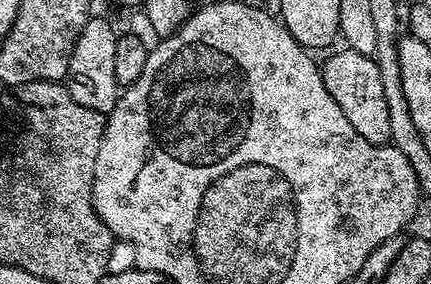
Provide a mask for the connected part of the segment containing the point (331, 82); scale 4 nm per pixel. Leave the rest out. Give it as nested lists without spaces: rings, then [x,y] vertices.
[[[342,47],[340,51],[335,53],[326,64],[320,65],[327,94],[331,94],[335,102],[339,102],[339,110],[347,114],[351,126],[355,126],[355,130],[359,130],[359,134],[363,134],[367,142],[390,143],[391,121],[387,115],[387,98],[383,96],[382,79],[374,57],[364,56],[347,47]]]

